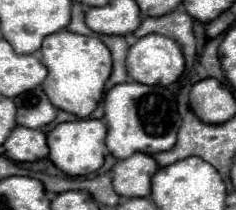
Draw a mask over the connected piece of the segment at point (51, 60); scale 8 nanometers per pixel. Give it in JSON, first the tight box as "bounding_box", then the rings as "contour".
{"bounding_box":[42,31,112,117],"contour":[[[58,31],[42,43],[42,63],[48,69],[48,77],[42,83],[50,103],[76,117],[88,117],[104,97],[106,79],[112,73],[112,57],[106,45],[98,37],[86,37],[72,31]]]}

